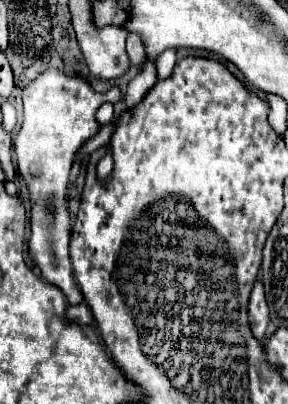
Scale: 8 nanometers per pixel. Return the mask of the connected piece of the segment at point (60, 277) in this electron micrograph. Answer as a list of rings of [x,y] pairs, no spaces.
[[[46,70],[24,88],[24,124],[16,136],[16,160],[20,174],[28,186],[32,202],[32,238],[30,254],[36,266],[42,270],[42,278],[58,286],[70,304],[82,302],[82,294],[72,276],[72,264],[68,256],[70,222],[66,206],[68,172],[74,162],[76,150],[98,134],[100,124],[96,110],[104,102],[112,102],[110,92],[94,92],[82,78],[66,76],[60,70]]]

